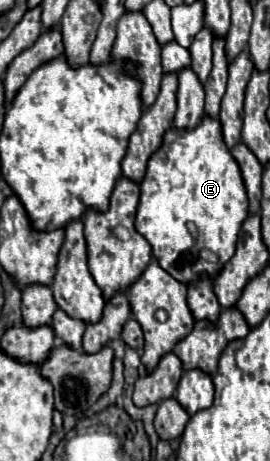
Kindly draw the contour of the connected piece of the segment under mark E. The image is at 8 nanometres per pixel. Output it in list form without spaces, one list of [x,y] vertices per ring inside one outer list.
[[[203,114],[201,122],[193,130],[177,130],[175,126],[171,126],[163,136],[161,148],[149,158],[147,176],[141,182],[135,228],[149,240],[159,266],[167,270],[175,280],[189,286],[197,282],[203,272],[215,278],[223,264],[233,256],[241,224],[249,216],[247,208],[249,200],[245,182],[241,178],[237,160],[231,156],[223,140],[221,122],[219,118]]]

